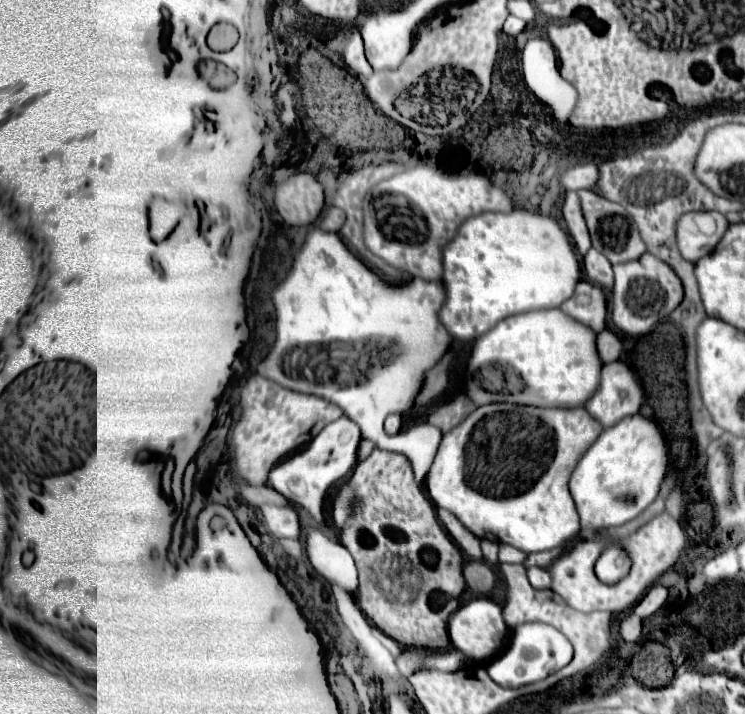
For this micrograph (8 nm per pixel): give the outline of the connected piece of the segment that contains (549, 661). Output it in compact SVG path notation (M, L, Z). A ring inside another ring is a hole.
M522 623L514 627L508 651L502 657L488 663L486 671L502 687L522 687L546 679L550 673L568 665L570 659L572 659L572 645L558 629L546 623Z

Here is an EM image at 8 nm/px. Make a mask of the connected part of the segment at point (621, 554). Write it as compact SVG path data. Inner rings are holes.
M606 541L606 547L596 561L594 571L602 583L618 583L630 571L630 559L624 549L612 545L612 541Z

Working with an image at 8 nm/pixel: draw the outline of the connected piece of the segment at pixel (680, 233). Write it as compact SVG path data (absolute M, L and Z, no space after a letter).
M690 211L678 219L676 225L676 245L680 255L696 263L700 257L708 255L720 241L728 227L728 221L718 211Z

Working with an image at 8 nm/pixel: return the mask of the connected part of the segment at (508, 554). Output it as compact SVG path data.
M500 545L500 553L498 553L498 559L500 563L522 563L526 559L526 553L524 551L518 551L510 545Z

